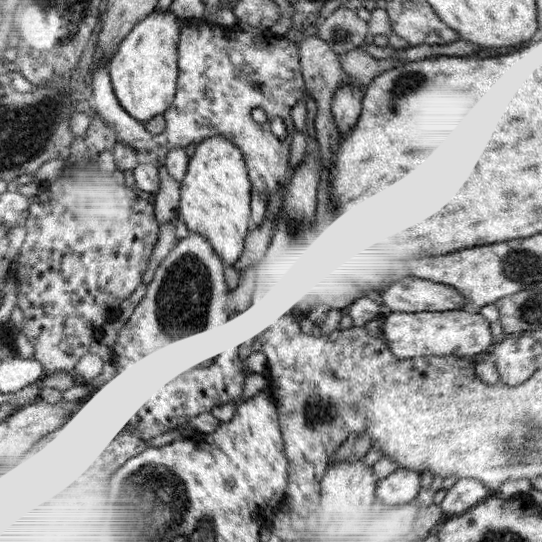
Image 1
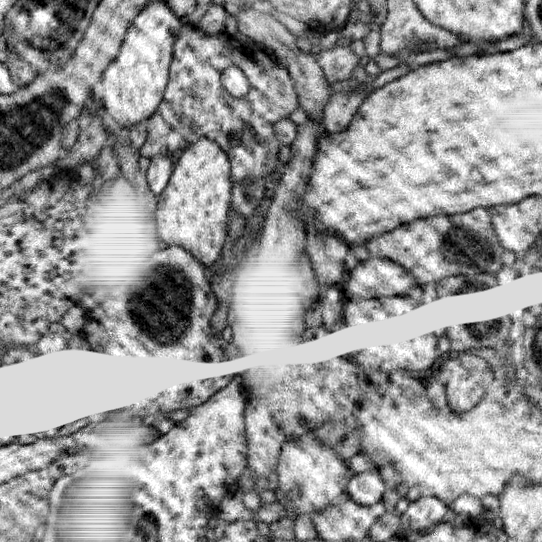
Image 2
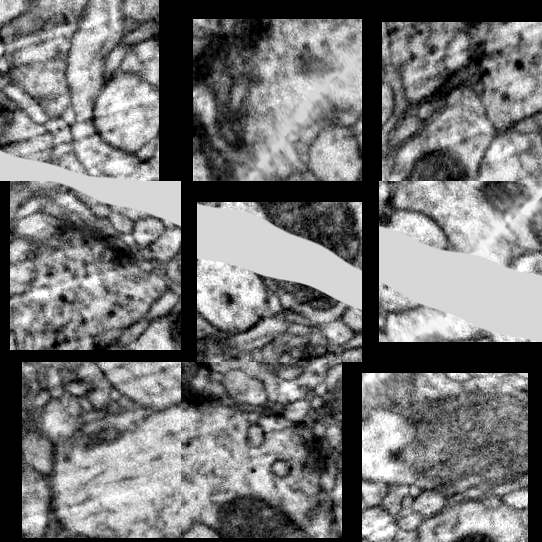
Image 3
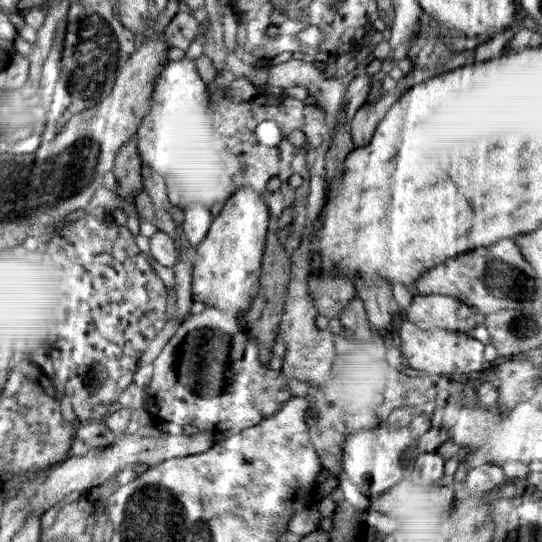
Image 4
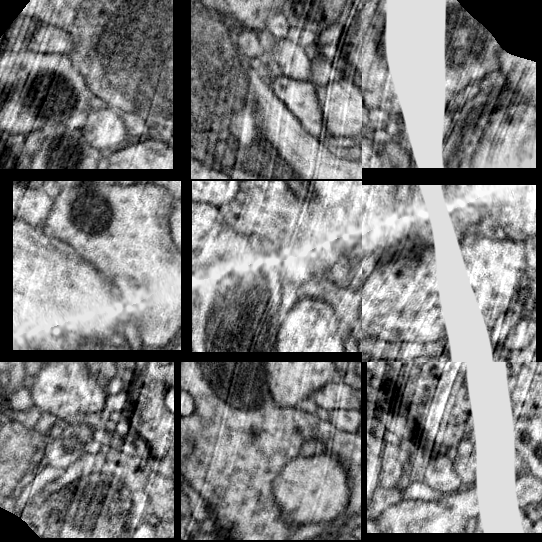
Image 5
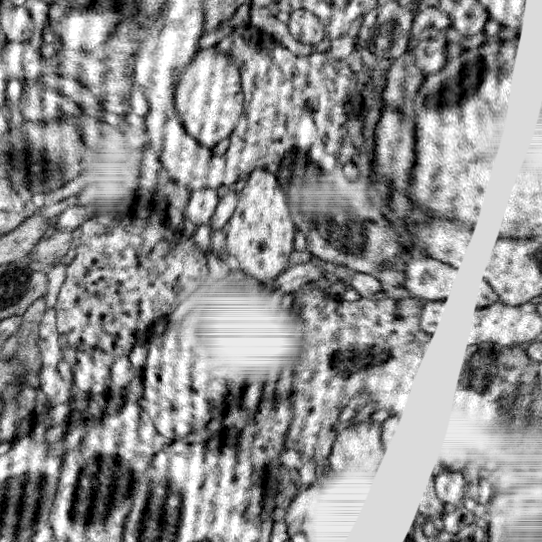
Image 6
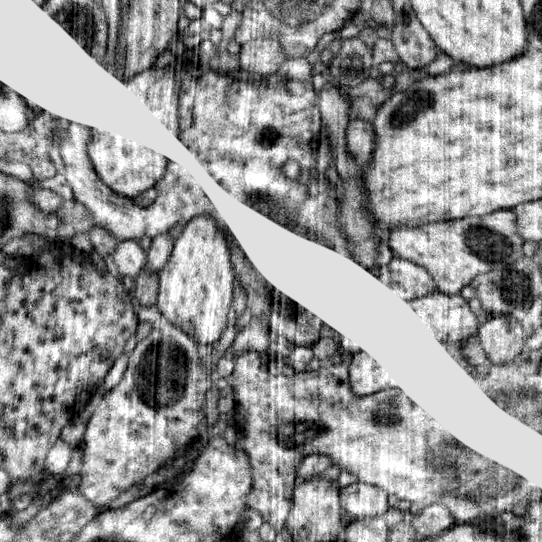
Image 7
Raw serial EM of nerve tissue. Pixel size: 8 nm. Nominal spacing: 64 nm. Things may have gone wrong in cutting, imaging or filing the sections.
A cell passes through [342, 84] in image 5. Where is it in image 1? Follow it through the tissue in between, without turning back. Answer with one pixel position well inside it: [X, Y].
[347, 496]

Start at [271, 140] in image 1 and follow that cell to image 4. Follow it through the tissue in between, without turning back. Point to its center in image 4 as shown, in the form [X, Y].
[230, 161]

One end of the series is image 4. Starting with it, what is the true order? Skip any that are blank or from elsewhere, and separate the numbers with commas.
4, 2, 1, 7, 6, 3, 5

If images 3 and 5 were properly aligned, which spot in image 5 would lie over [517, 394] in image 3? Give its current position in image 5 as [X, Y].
[100, 72]

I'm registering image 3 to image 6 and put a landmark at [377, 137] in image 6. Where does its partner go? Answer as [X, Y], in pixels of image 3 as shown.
[335, 483]

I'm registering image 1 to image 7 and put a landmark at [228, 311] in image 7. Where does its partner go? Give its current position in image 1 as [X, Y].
[246, 236]

